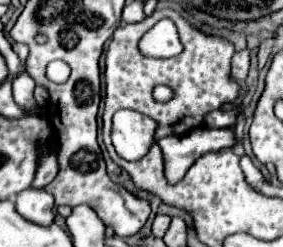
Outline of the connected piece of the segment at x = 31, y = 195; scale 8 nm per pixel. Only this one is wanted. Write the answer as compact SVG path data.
M28 188L22 190L16 196L16 212L38 224L38 226L52 226L54 224L54 200L46 190L36 190L36 188Z

